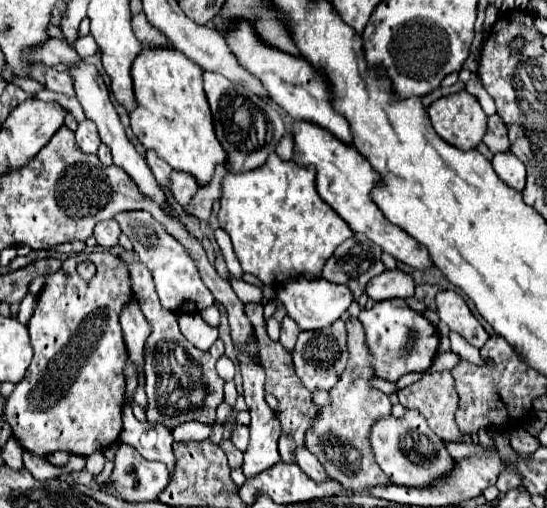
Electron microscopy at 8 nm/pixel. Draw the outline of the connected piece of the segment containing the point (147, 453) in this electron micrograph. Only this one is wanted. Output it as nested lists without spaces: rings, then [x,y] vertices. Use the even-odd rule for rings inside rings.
[[[130,405],[122,411],[122,441],[132,445],[140,455],[144,455],[150,461],[160,461],[170,471],[174,471],[174,451],[172,451],[172,431],[164,425],[152,425],[152,423],[140,423]]]

